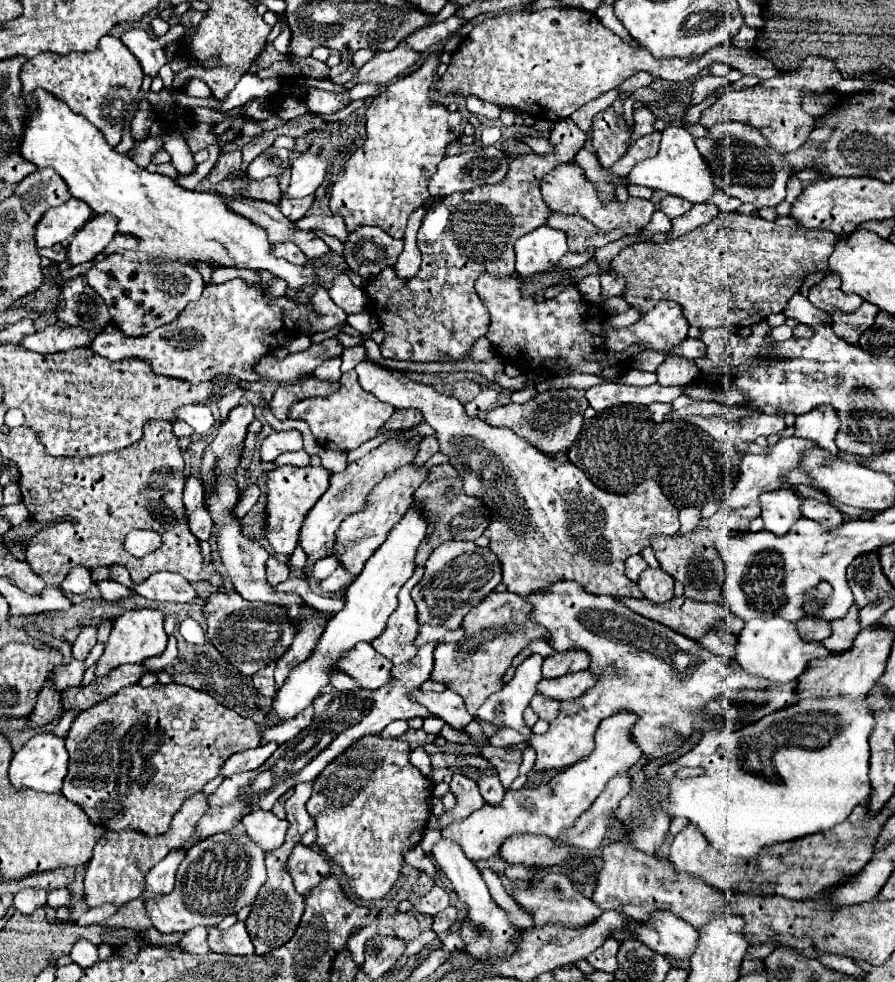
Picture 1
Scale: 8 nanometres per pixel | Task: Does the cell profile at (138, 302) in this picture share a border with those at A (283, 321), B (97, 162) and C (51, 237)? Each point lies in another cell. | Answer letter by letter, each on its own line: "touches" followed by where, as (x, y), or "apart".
A: touches (160, 325)
B: touches (163, 260)
C: apart

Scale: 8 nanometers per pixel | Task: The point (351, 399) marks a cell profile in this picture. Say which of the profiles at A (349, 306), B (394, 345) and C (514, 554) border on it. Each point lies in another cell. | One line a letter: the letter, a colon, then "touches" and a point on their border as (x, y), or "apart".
A: apart
B: apart
C: touches (371, 393)

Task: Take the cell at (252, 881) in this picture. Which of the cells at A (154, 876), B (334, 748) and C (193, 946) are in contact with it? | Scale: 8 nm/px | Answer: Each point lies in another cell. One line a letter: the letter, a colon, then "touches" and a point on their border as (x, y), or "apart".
A: touches (174, 880)
B: touches (211, 835)
C: touches (197, 925)

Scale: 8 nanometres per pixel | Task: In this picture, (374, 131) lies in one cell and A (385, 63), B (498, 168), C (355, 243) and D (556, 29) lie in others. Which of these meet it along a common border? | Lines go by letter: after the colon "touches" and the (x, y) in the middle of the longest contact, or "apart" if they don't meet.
A: touches (390, 82)
B: touches (430, 177)
C: touches (380, 228)
D: touches (433, 86)

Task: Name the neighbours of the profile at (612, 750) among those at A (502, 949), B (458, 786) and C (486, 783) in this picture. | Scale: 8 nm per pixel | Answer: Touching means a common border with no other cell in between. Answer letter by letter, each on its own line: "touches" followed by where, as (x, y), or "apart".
A: touches (460, 848)
B: touches (464, 817)
C: touches (499, 802)

